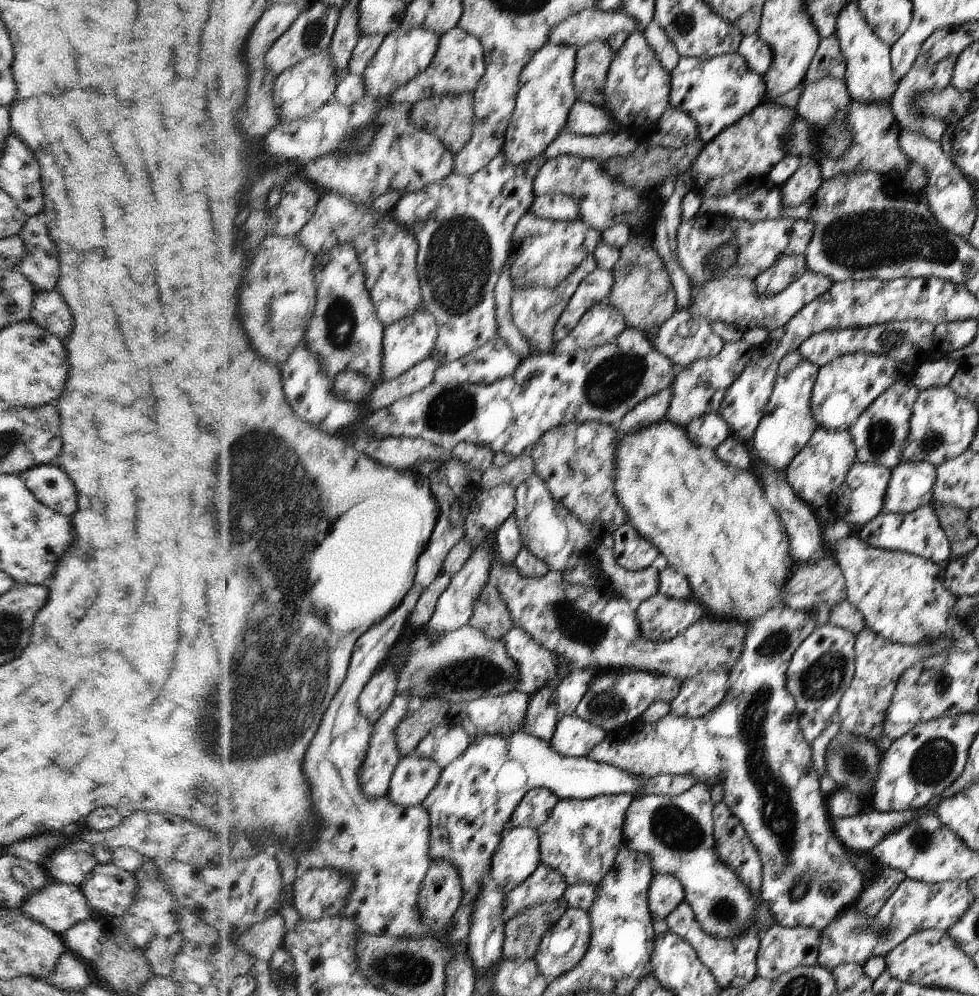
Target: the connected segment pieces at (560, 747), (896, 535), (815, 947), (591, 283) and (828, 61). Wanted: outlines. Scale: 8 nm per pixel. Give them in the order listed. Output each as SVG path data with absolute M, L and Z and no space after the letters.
M574 714L560 718L549 745L562 757L588 757L592 748L600 745L605 736L606 732L602 727Z
M929 502L910 513L881 513L867 527L858 529L857 536L873 548L903 551L937 564L948 563L951 542L948 542L949 538L944 536L943 528L940 528L940 524L938 524L937 513L934 512L932 503Z
M775 922L771 928L761 936L757 955L757 976L767 980L775 980L787 974L794 968L805 965L810 967L818 964L819 948L822 932L813 927L784 927Z
M594 267L591 274L578 284L566 310L559 317L553 331L553 342L558 343L578 325L580 318L594 305L607 300L614 287L614 273L607 269Z
M835 35L822 39L819 43L818 54L812 60L803 84L808 85L825 77L840 76L840 78L844 78L844 60Z

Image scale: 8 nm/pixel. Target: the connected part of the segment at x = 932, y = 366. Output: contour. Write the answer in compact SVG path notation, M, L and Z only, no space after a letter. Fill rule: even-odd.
M952 360L925 362L915 368L916 374L912 381L919 391L931 387L947 386L959 370L961 362Z

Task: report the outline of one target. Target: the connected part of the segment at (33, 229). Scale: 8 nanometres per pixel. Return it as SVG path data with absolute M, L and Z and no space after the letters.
M36 216L30 217L19 236L25 245L19 272L32 282L35 293L56 288L58 250L48 238L48 228Z

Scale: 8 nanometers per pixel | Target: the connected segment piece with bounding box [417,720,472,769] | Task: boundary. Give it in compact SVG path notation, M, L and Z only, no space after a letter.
M446 720L421 743L417 752L436 760L446 769L468 751L470 744L472 740L467 729L462 725L452 725Z

